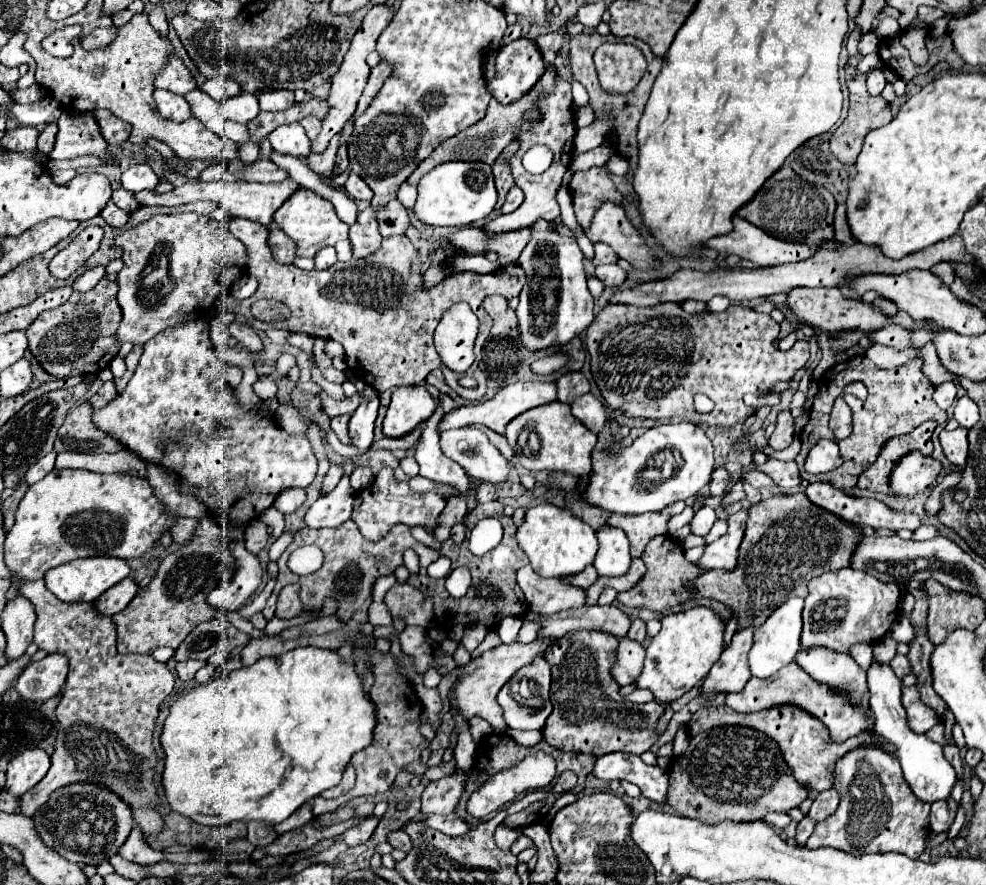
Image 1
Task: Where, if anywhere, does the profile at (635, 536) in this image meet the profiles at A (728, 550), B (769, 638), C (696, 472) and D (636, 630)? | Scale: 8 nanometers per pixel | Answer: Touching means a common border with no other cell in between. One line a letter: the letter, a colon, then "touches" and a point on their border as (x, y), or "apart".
A: apart
B: apart
C: touches (649, 511)
D: apart

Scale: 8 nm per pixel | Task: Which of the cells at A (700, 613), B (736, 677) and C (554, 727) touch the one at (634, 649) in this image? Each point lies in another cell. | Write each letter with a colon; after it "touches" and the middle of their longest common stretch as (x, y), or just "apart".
A: touches (642, 668)
B: apart
C: touches (614, 664)

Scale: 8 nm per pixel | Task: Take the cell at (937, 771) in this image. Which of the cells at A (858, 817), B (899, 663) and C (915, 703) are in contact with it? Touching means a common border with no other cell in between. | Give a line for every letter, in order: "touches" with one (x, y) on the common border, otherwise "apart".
A: touches (908, 782)
B: touches (894, 672)
C: touches (906, 715)

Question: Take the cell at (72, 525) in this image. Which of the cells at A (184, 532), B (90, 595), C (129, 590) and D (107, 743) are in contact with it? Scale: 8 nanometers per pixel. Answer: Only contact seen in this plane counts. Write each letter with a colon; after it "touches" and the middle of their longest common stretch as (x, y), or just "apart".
A: touches (174, 524)
B: touches (85, 557)
C: apart
D: touches (25, 582)

